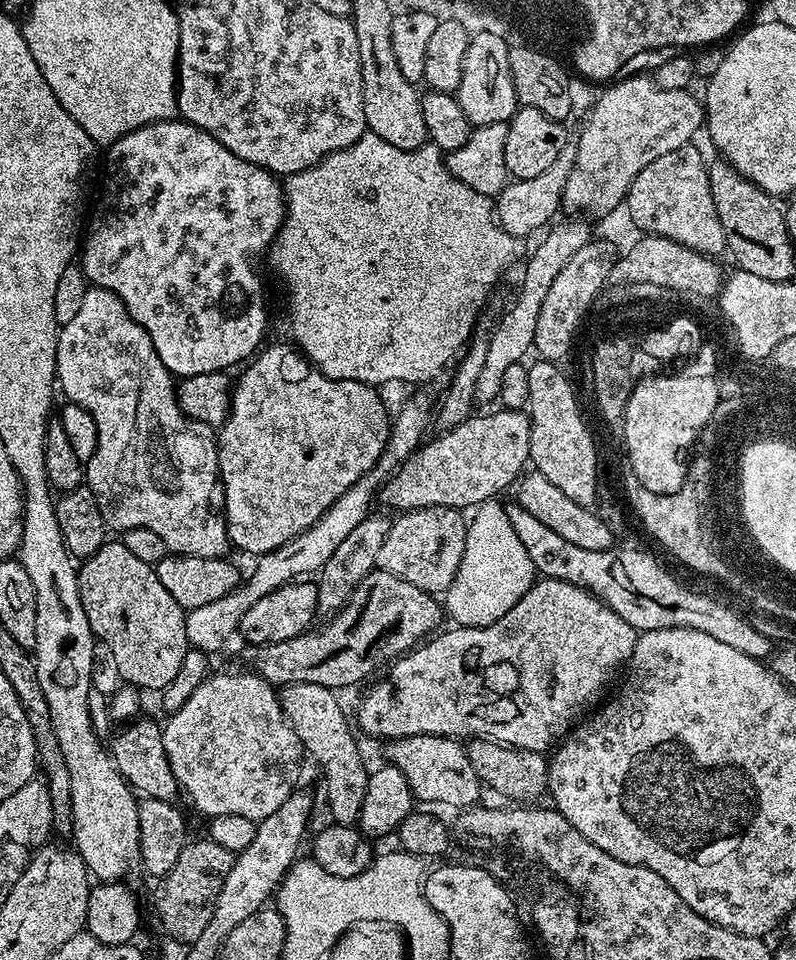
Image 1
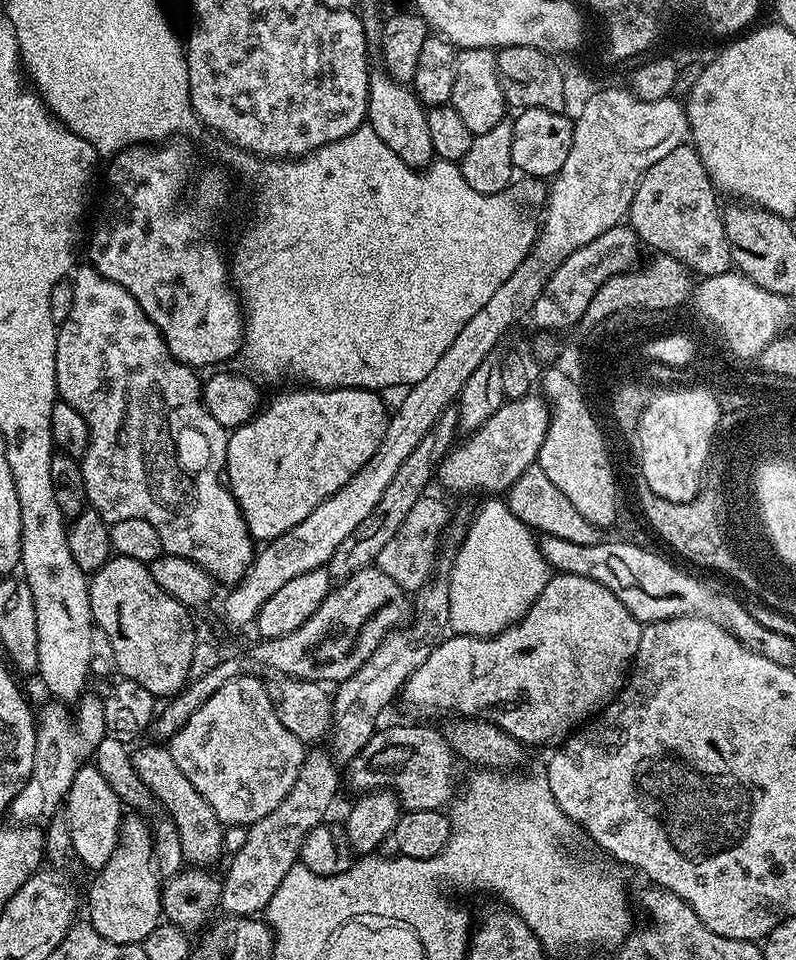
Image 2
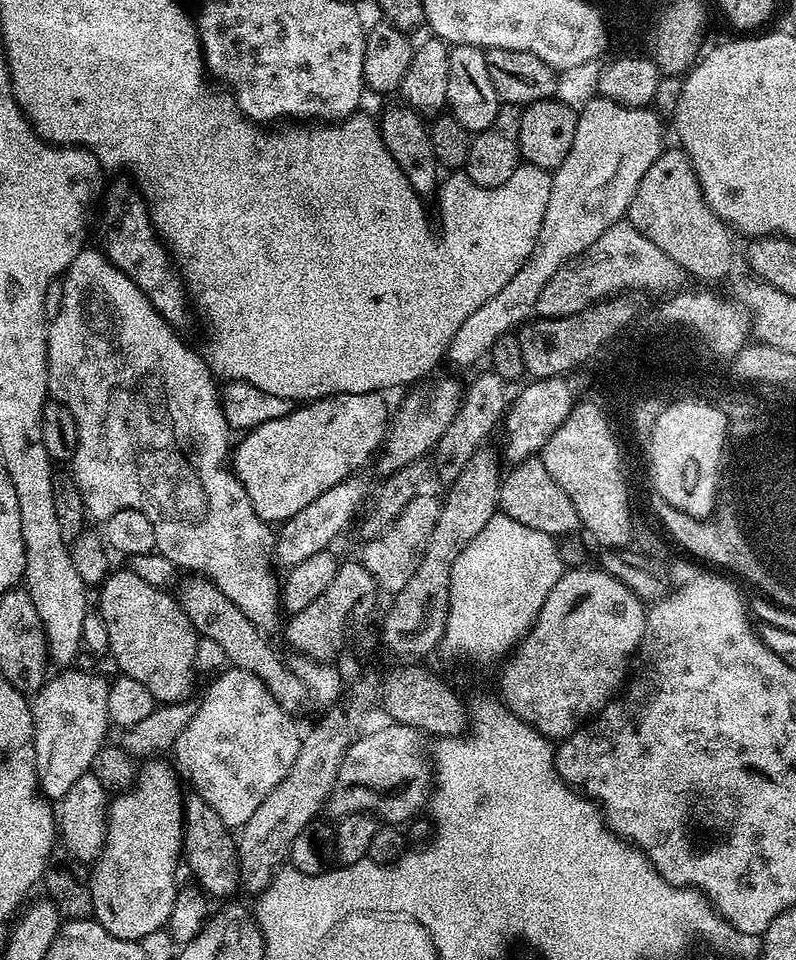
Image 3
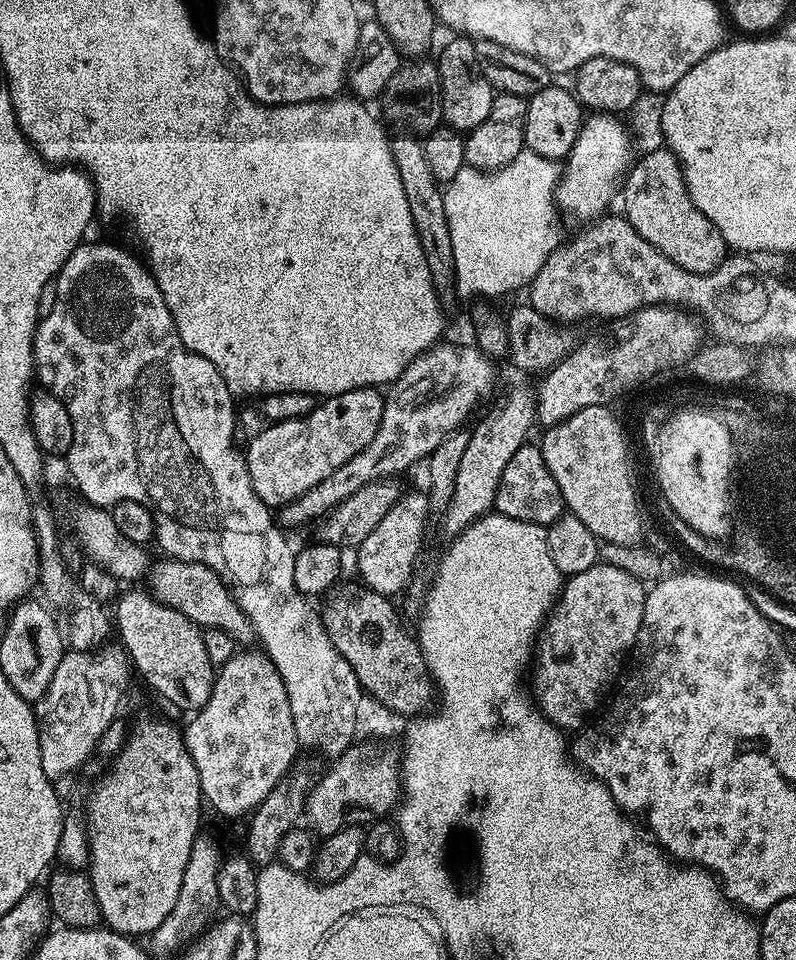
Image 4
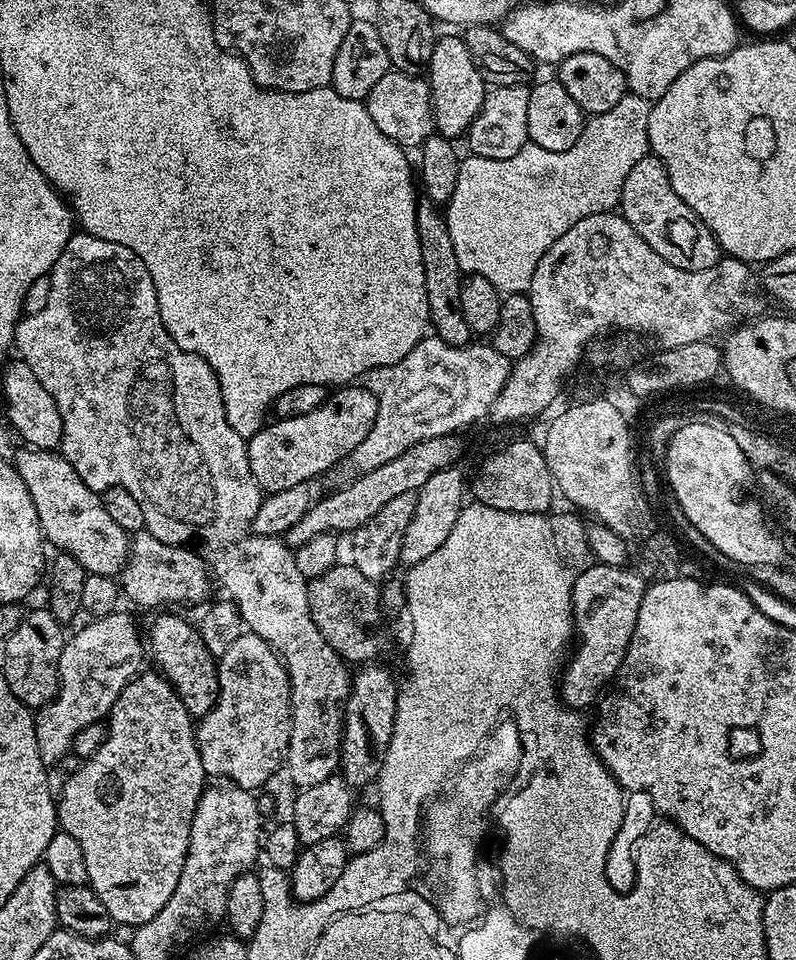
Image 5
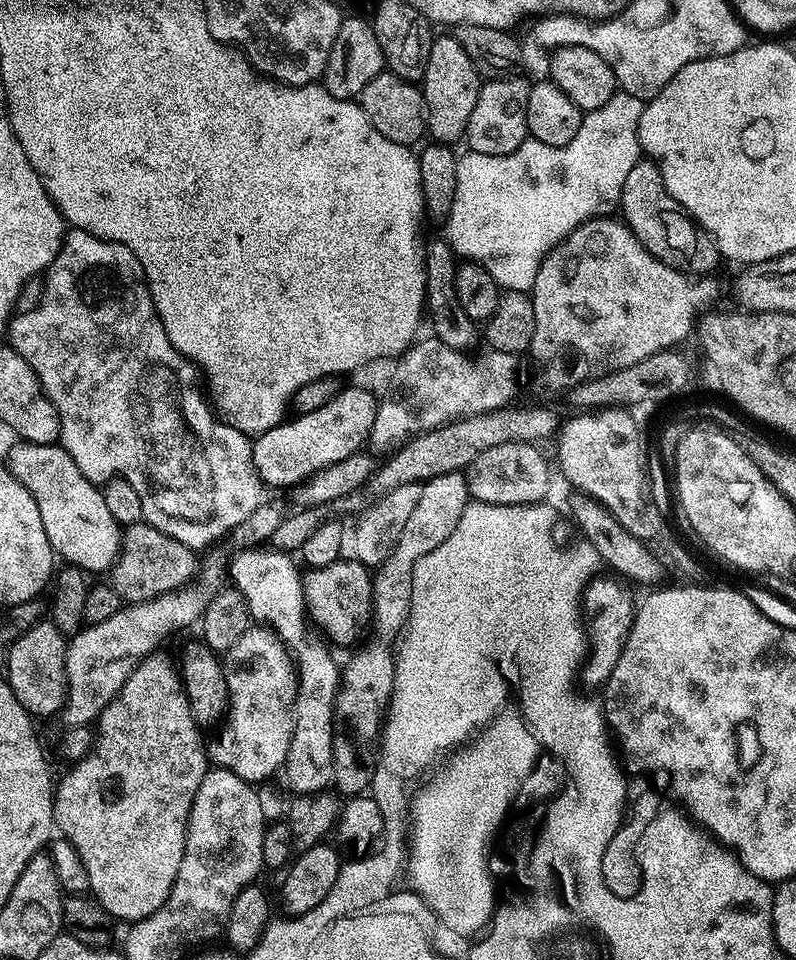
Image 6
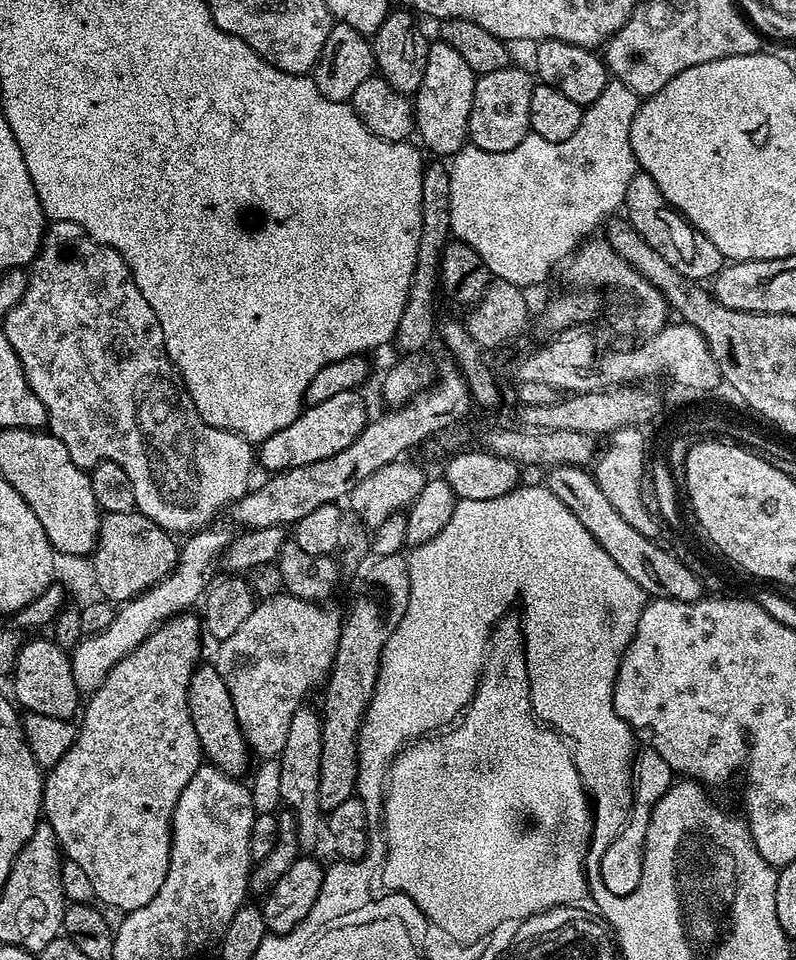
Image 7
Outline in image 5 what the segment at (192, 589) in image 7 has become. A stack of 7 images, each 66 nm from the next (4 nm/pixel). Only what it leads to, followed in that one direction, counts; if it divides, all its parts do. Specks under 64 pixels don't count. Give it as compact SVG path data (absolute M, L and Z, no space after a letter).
M125 610L97 617L65 641L59 659L60 689L55 699L35 715L39 756L46 766L71 753L77 734L88 725L101 723L133 677L139 675L146 654L142 634Z

